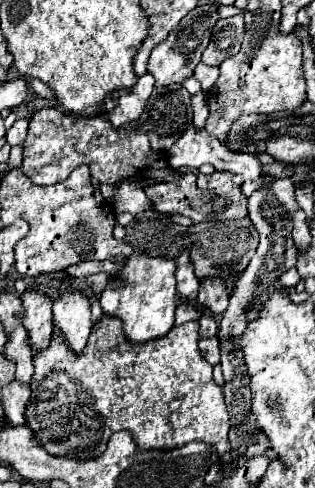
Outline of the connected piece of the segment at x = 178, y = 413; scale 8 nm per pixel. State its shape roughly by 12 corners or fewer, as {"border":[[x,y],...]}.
{"border":[[103,315],[81,355],[33,355],[27,425],[95,459],[115,431],[231,463],[197,321],[133,345]]}

